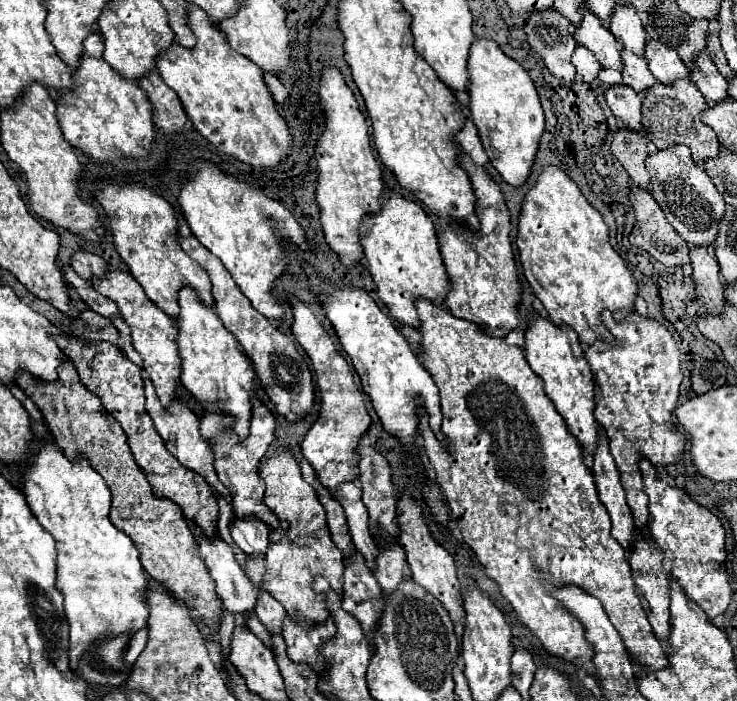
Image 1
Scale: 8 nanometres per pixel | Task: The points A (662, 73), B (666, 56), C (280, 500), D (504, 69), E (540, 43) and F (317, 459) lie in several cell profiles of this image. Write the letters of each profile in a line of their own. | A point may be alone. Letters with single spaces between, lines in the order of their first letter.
A B
C
D
E
F

